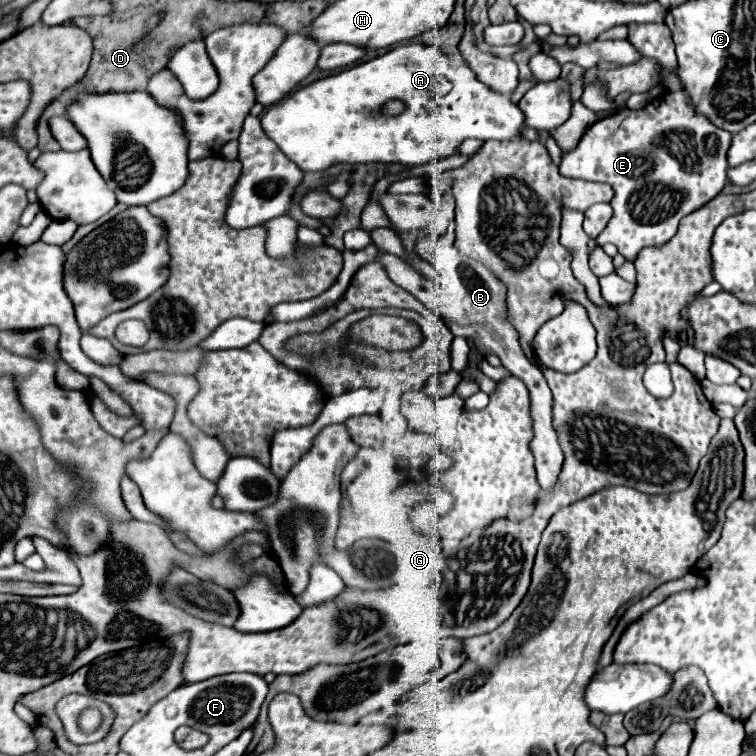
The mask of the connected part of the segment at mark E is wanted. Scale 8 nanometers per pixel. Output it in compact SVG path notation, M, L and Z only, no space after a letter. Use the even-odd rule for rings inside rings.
M676 90L650 100L642 110L622 108L616 114L596 120L582 134L576 148L572 148L570 152L562 152L560 174L566 178L584 178L612 186L614 200L610 202L610 206L614 208L614 216L596 240L600 246L612 242L626 260L634 260L642 248L660 246L670 240L684 216L702 208L722 192L722 188L726 186L726 154L730 142L730 132L716 128L714 124L710 124L710 120L706 120L706 116L694 114L690 100L686 100L682 90Z

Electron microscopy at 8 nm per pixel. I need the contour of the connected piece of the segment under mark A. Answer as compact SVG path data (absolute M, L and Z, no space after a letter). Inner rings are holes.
M408 44L298 88L262 114L262 128L304 172L322 172L334 164L430 164L458 154L458 146L468 138L512 140L522 132L524 126L522 112L516 108L516 104L512 104L508 96L498 94L482 84L460 56L446 56L428 44ZM394 98L406 104L406 110L400 116L376 114L376 110Z

